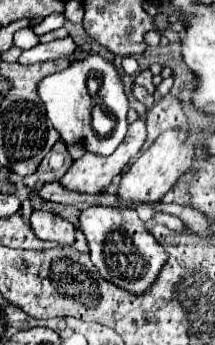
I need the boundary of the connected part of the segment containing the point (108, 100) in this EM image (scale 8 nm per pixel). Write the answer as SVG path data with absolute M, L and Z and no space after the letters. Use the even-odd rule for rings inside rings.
M90 54L84 60L72 62L70 68L56 72L52 76L46 76L44 80L40 80L38 84L38 94L42 98L42 102L46 104L46 112L48 118L52 122L52 126L58 130L60 138L64 144L82 144L88 152L98 154L98 156L106 156L112 154L118 144L124 140L128 124L126 124L126 112L128 112L128 98L124 94L124 86L120 82L120 76L116 72L116 68L100 58L98 54ZM102 102L102 108L114 116L116 126L114 126L114 134L110 134L108 138L98 138L98 134L92 130L90 122L92 122L92 108Z

